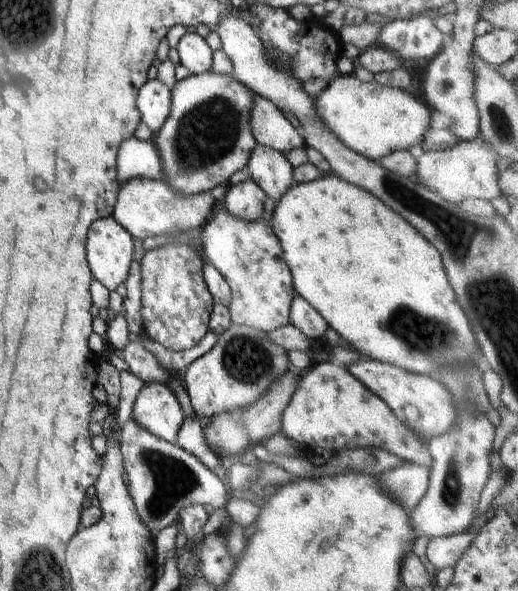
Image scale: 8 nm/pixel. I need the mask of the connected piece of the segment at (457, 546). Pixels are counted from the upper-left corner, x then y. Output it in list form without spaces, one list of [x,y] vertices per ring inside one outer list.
[[[483,519],[474,523],[468,533],[458,533],[449,537],[434,537],[429,540],[426,549],[428,560],[440,571],[442,568],[454,568],[458,558],[466,552],[478,530],[482,528]]]

